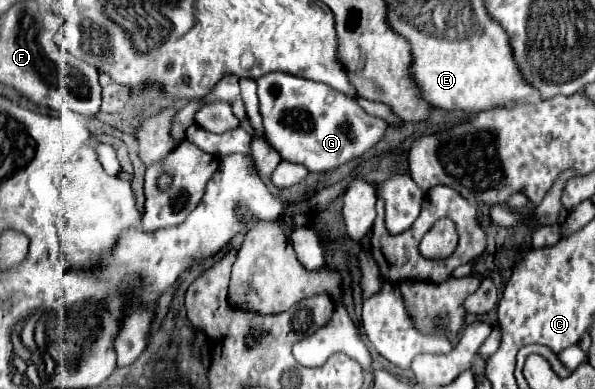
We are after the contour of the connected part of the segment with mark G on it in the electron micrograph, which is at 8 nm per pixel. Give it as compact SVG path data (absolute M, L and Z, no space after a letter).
M271 72L261 76L257 86L265 140L277 150L281 160L301 164L311 172L335 170L359 158L385 136L385 120L369 116L353 98L347 98L327 84L285 72Z

